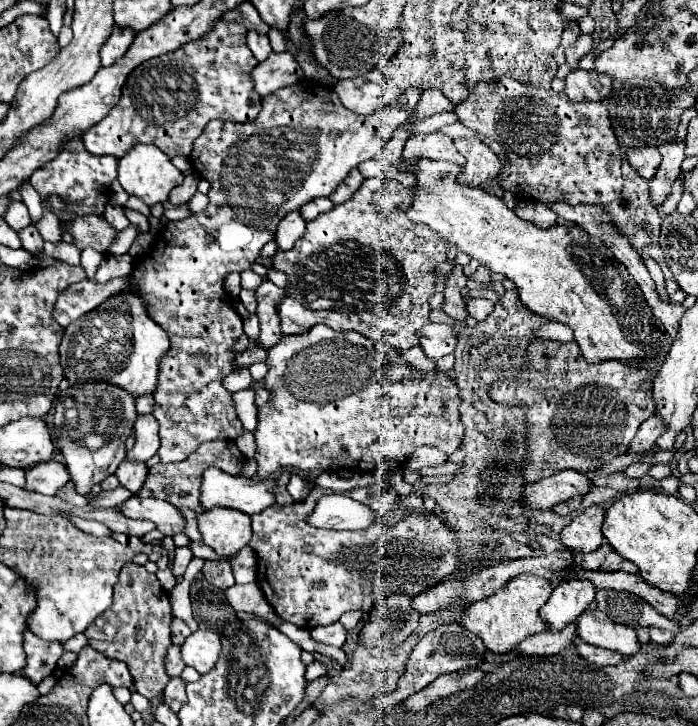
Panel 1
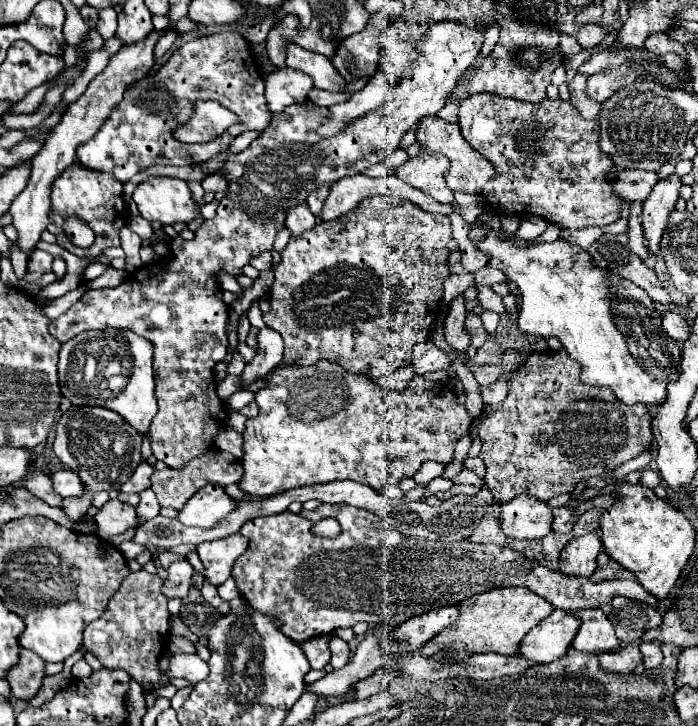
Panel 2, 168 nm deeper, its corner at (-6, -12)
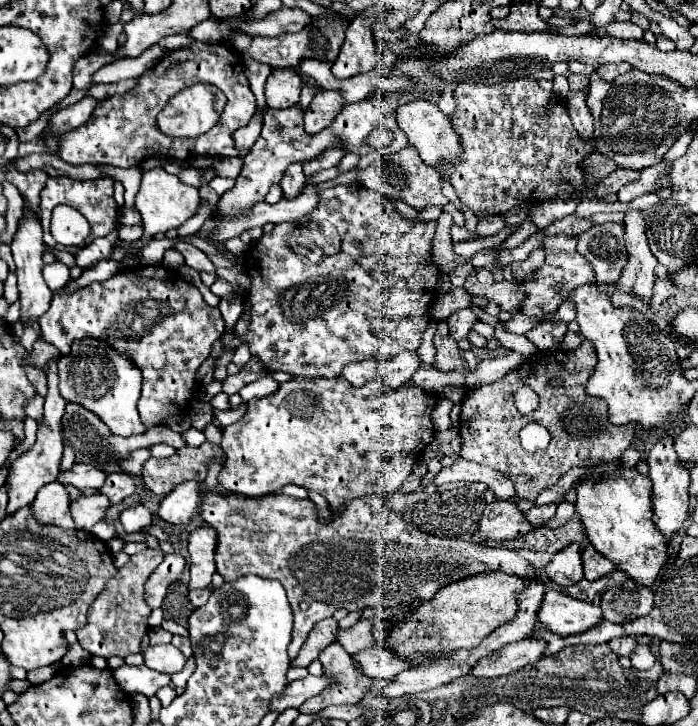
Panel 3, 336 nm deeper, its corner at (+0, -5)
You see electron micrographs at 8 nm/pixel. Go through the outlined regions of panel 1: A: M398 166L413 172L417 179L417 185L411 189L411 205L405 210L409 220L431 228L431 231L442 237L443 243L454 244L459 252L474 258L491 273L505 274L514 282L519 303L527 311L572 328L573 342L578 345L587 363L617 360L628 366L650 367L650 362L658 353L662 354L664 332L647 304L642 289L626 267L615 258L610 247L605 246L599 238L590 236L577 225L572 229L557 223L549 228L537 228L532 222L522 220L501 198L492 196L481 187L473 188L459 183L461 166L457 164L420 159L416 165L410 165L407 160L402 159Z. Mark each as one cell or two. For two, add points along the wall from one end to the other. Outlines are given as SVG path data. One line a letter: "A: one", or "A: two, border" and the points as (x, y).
A: one

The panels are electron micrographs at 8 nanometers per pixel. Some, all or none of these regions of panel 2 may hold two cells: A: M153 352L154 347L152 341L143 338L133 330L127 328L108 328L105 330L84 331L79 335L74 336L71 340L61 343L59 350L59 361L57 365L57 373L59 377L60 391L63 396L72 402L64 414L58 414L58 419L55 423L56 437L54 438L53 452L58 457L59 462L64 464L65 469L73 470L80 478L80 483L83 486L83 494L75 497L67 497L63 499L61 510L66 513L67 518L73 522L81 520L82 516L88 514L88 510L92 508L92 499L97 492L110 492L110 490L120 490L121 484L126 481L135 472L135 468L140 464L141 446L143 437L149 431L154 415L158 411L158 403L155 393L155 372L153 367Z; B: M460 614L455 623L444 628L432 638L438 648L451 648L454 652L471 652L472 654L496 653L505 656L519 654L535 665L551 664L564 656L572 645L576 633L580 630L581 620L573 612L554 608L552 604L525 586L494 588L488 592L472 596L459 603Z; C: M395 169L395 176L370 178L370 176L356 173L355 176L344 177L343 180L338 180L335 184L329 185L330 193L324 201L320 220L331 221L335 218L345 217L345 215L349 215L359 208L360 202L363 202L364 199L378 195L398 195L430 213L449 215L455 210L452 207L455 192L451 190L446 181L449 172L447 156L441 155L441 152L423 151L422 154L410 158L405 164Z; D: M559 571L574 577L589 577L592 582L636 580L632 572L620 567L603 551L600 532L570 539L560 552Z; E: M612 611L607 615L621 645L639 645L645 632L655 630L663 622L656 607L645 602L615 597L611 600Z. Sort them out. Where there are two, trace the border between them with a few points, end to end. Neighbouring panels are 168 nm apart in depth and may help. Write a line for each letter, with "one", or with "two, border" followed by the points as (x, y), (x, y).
A: two, border (73, 405), (100, 405), (107, 407), (115, 411), (141, 435)
B: two, border (555, 608), (527, 632), (519, 643), (518, 653)
C: two, border (395, 176), (409, 186), (420, 189), (433, 199), (451, 205)
D: two, border (603, 551), (596, 557), (595, 569), (588, 576)
E: one

